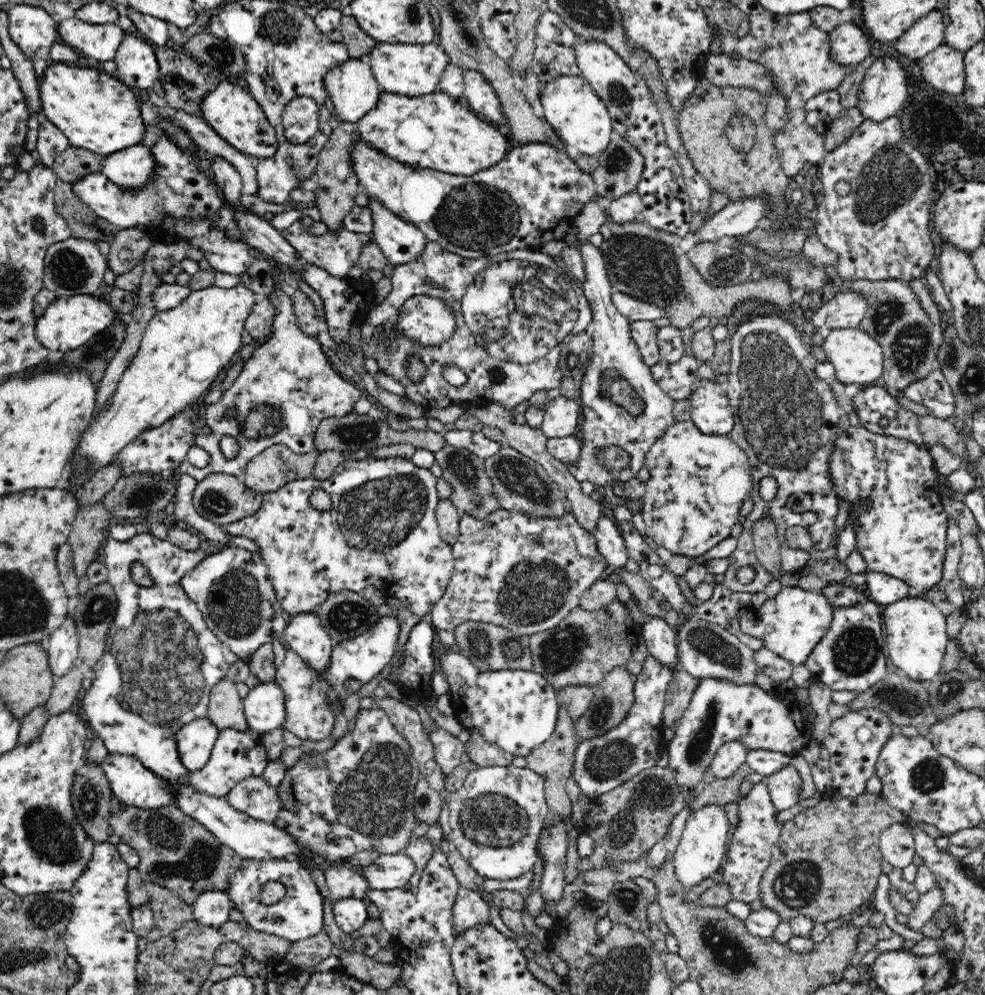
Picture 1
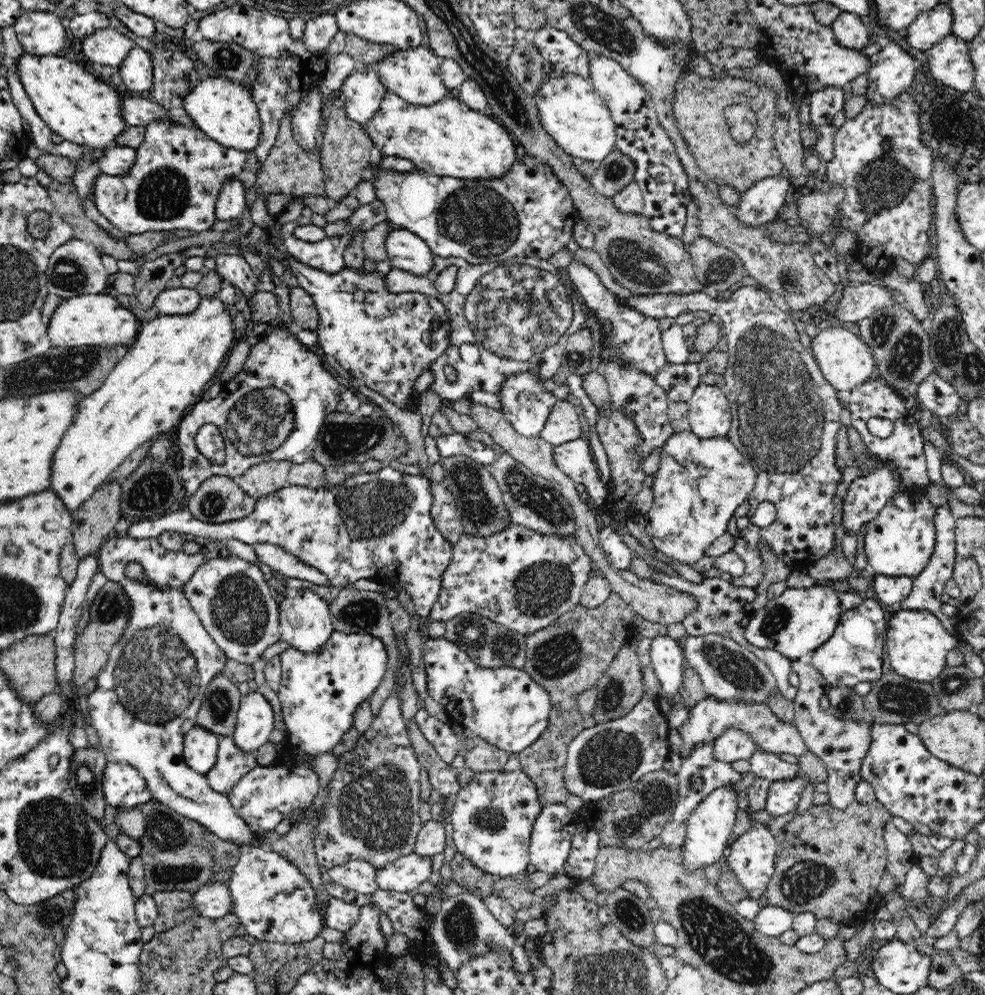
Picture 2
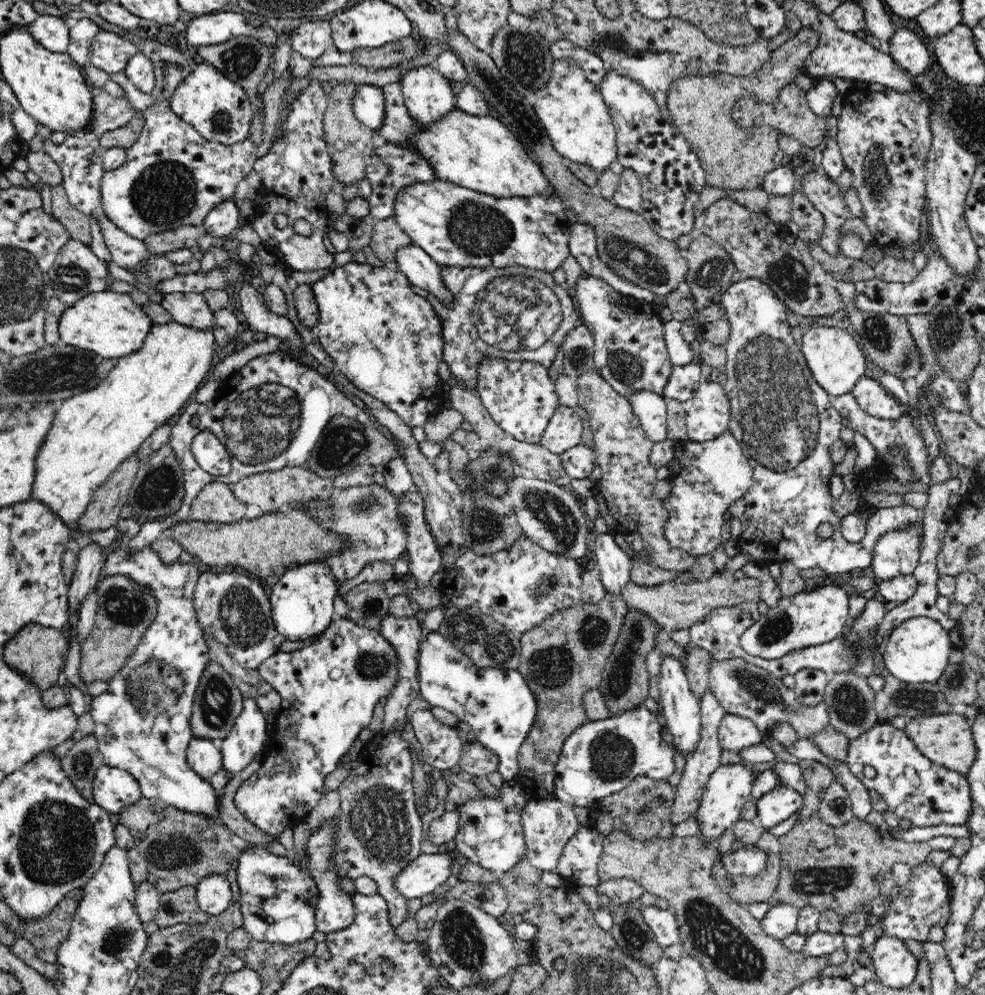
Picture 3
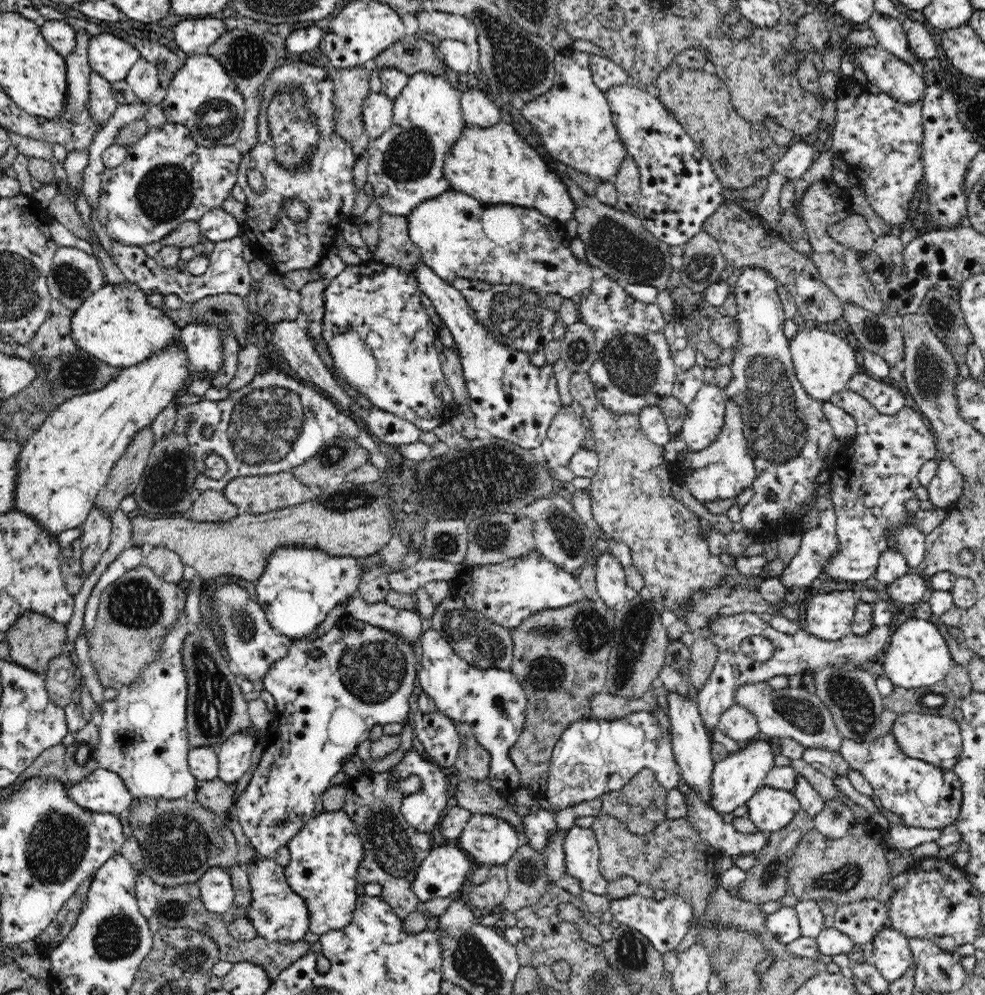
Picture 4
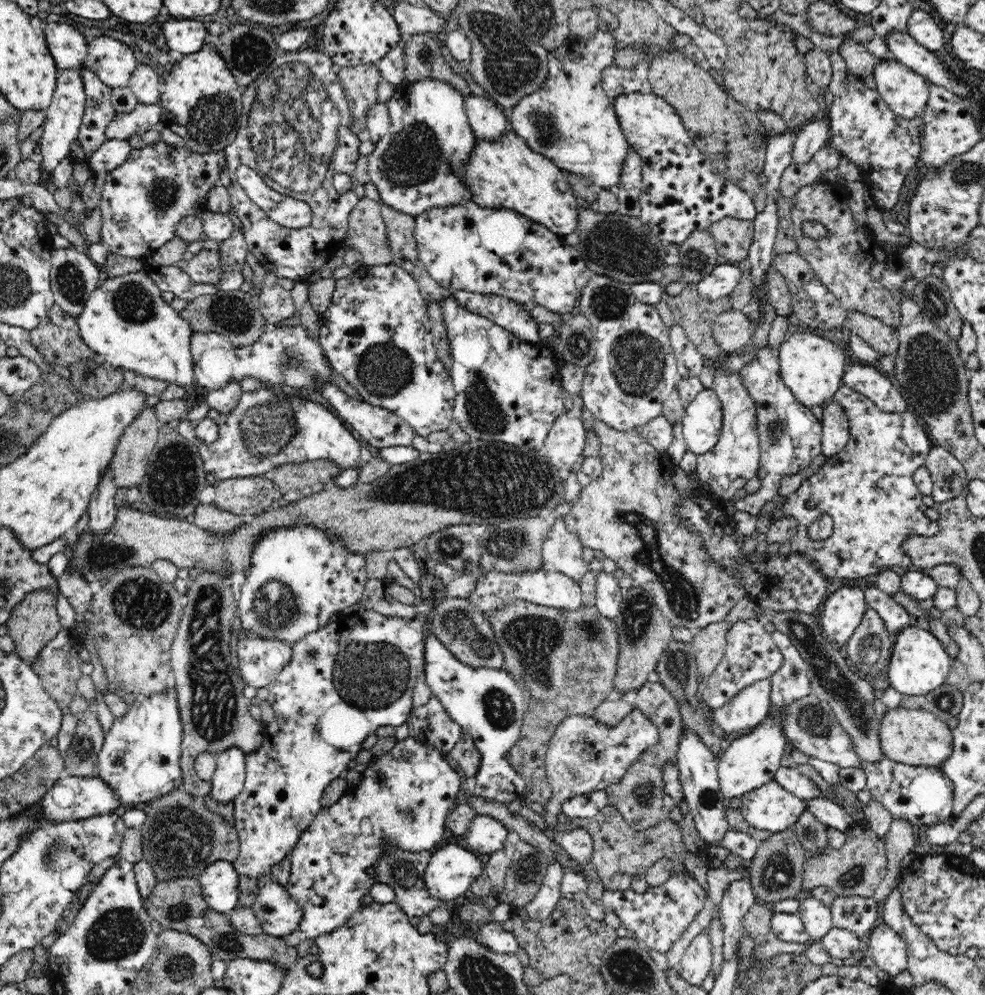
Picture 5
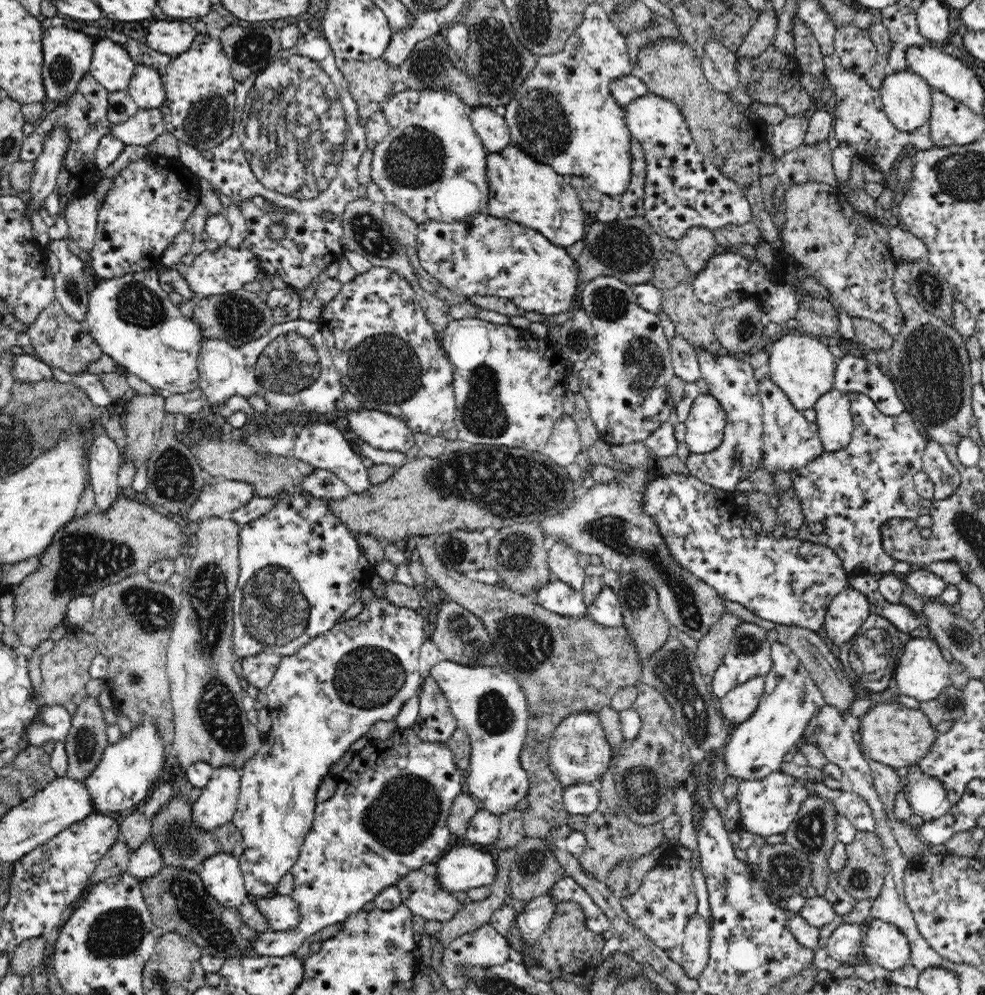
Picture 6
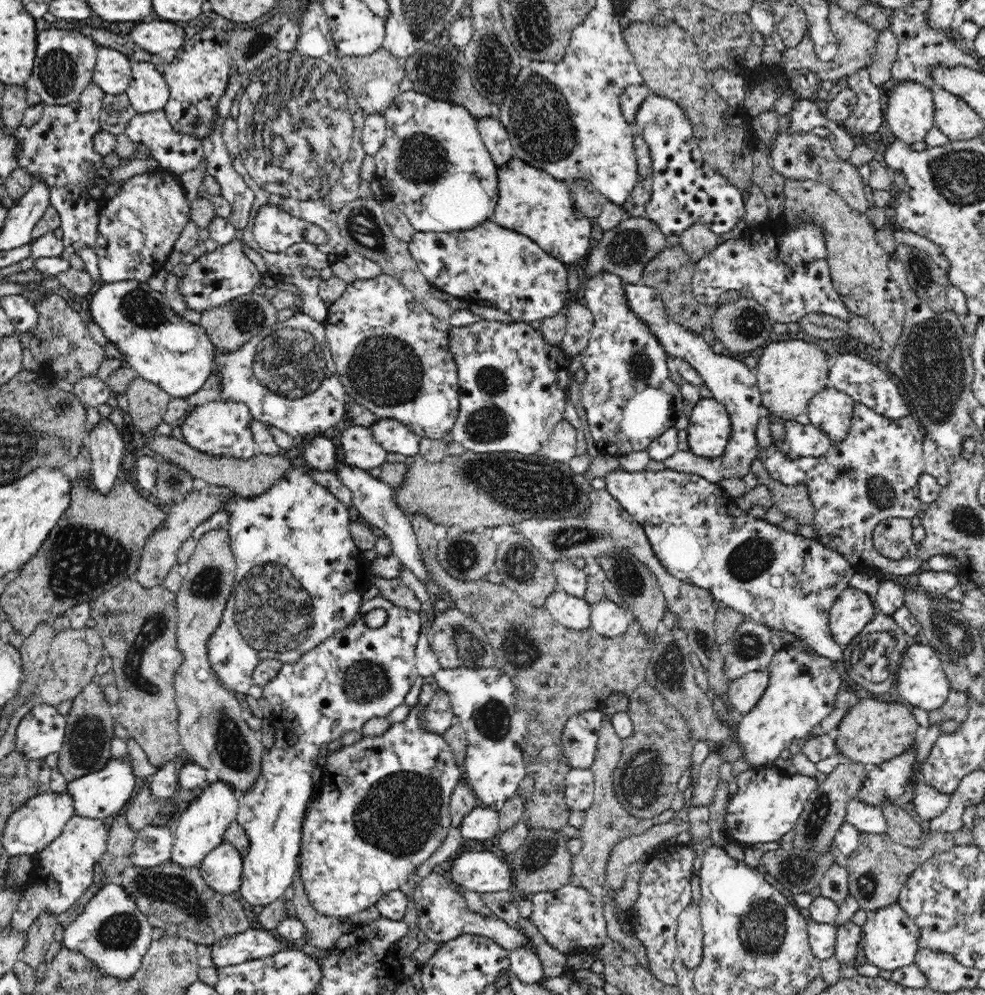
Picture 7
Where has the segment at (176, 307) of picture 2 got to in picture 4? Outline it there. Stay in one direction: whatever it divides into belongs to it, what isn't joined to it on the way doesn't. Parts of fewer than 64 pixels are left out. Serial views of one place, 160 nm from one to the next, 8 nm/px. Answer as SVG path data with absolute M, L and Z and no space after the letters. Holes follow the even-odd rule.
M190 323L181 328L179 340L186 347L191 370L214 376L225 363L221 332L212 324Z

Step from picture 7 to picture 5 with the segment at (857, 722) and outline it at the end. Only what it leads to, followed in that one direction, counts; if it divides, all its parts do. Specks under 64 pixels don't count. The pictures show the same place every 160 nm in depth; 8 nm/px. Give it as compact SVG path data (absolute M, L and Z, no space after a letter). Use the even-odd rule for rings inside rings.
M896 707L886 711L878 726L878 743L882 754L894 762L910 766L938 767L952 752L951 729L946 721L940 720L931 712L921 709Z

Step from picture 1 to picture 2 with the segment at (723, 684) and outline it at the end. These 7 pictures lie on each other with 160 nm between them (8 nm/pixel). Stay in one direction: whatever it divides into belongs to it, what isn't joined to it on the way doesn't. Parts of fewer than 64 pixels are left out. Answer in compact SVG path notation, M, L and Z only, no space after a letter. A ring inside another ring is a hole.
M706 696L689 711L688 722L679 730L682 740L684 740L684 745L679 751L682 757L688 756L696 744L702 744L706 740L715 740L730 726L746 731L746 734L754 738L758 748L766 753L793 754L795 757L799 757L808 751L807 744L800 736L794 721L792 723L780 722L767 704L736 703L734 701L726 703L726 701L722 702Z

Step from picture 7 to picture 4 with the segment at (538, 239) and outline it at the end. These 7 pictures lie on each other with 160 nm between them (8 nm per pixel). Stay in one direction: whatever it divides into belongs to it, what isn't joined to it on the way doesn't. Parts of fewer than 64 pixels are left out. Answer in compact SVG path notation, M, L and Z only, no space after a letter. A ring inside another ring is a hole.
M504 121L490 128L466 126L450 148L443 171L454 191L483 203L533 208L564 224L573 218L575 204L561 181L559 171L552 167L542 151L532 147L512 125Z

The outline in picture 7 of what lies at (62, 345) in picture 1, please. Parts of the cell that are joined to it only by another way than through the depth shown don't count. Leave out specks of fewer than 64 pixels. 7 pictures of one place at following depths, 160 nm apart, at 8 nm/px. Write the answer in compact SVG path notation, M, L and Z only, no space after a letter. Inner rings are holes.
M136 279L104 283L84 301L84 312L103 331L106 340L118 346L120 352L126 356L126 362L140 377L154 382L172 398L186 399L200 392L215 370L218 351L206 331L200 324L181 320L172 311L164 294L154 291L148 283Z

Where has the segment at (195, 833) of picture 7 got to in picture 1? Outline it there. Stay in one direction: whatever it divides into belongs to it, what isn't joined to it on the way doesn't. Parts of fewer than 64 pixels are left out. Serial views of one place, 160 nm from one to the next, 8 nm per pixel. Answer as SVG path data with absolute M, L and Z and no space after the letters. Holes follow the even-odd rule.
M274 681L260 683L243 698L246 733L263 739L271 730L282 727L286 718L282 688Z

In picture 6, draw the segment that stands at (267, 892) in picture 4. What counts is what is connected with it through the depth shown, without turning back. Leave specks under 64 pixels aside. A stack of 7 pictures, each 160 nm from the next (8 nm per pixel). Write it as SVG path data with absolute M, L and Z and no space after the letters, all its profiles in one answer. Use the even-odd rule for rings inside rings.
M276 894L270 898L259 898L257 906L272 931L290 932L300 924L299 905L291 896Z

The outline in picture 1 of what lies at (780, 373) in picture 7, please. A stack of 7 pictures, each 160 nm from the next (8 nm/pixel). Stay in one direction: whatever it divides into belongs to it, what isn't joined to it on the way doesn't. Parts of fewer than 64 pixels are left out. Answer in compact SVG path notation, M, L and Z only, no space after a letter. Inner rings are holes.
M860 327L831 330L824 338L821 348L825 352L826 360L834 365L836 379L841 384L870 386L873 383L880 383L884 360L882 347Z

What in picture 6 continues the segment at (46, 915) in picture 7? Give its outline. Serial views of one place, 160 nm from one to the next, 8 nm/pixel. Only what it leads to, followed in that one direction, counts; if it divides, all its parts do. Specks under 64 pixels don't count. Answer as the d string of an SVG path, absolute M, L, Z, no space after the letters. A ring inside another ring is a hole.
M38 936L22 942L18 948L11 951L10 970L24 977L29 974L35 966L43 965L44 952L46 952L48 936Z

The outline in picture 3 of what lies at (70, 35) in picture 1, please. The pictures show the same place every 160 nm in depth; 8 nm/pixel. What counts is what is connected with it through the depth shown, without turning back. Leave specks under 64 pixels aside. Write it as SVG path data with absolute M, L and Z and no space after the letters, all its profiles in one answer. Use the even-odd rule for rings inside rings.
M101 30L92 38L89 59L92 66L115 75L124 73L130 58L138 53L139 49L127 39Z

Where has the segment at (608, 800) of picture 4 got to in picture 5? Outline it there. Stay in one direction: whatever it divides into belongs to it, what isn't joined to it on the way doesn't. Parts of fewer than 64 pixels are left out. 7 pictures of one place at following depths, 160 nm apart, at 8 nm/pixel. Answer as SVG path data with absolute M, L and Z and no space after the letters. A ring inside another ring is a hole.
M646 681L638 689L634 706L658 729L658 742L642 752L638 760L634 760L624 776L616 780L605 789L608 795L607 802L613 804L623 815L625 821L638 832L659 825L669 819L668 814L678 804L678 800L671 797L665 789L664 767L668 763L677 764L677 754L681 743L682 725L676 699L670 691L658 682Z

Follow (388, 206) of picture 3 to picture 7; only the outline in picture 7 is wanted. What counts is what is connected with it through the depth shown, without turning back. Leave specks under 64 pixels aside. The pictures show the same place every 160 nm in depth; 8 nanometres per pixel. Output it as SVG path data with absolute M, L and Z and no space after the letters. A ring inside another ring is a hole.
M410 90L402 91L383 115L386 138L373 157L375 178L380 182L386 203L400 207L418 232L467 231L490 220L500 194L498 167L477 129L478 119L468 109Z

